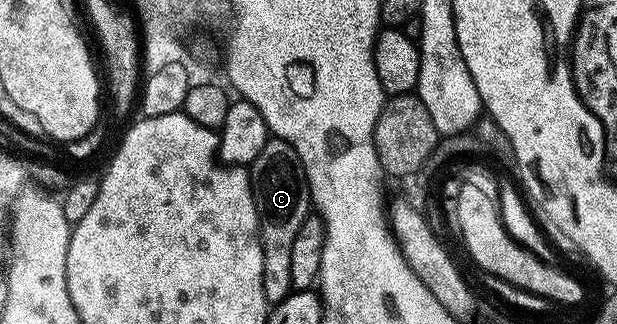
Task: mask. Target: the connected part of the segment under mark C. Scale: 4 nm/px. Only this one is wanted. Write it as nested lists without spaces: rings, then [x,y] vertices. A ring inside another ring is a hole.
[[[275,137],[258,153],[250,165],[252,196],[256,202],[256,216],[260,218],[260,244],[264,258],[264,295],[269,304],[281,303],[292,291],[290,281],[290,249],[298,229],[310,218],[312,195],[308,192],[308,178],[298,153],[287,143]]]

